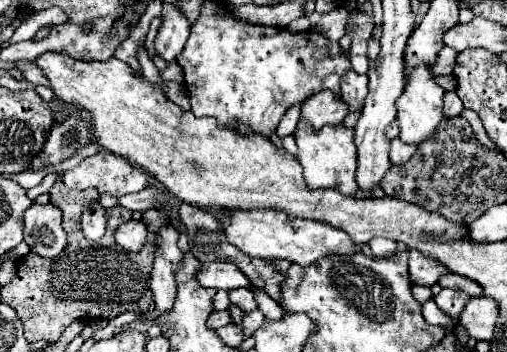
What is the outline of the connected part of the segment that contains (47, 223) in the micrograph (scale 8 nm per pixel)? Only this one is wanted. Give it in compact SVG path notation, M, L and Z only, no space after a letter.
M31 204L25 210L25 242L37 256L57 258L67 244L67 232L61 226L61 210L53 204Z

